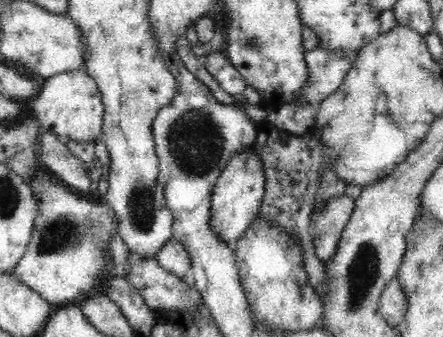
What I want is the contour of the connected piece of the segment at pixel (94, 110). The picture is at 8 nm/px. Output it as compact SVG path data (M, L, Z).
M84 69L58 73L40 82L33 101L33 115L44 132L53 132L64 140L93 141L101 131L104 105L96 81Z

